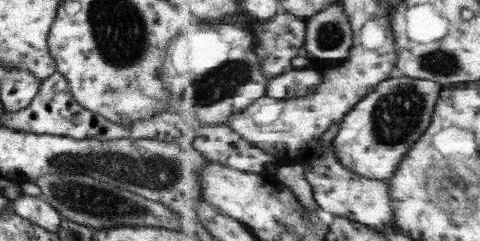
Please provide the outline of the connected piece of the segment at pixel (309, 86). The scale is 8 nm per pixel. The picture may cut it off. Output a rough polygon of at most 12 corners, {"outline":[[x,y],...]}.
{"outline":[[293,69],[270,77],[266,95],[286,100],[312,94],[321,71]]}

